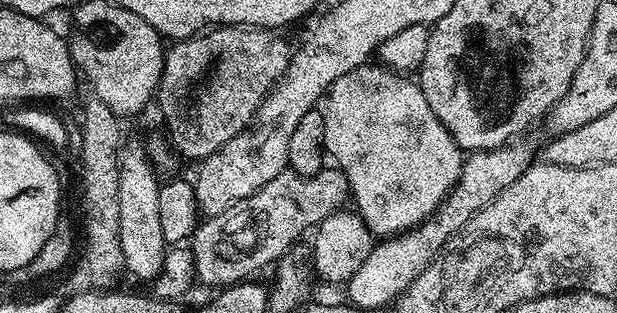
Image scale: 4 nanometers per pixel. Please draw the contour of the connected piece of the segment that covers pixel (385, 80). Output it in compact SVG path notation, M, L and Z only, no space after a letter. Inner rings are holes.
M367 63L356 67L352 71L348 71L348 75L340 75L340 79L336 79L330 84L330 89L326 92L324 104L321 111L326 118L324 119L324 147L326 148L326 156L338 168L342 169L347 181L350 184L349 196L352 198L353 208L359 217L364 219L364 223L370 228L375 238L385 239L395 235L401 235L407 229L414 228L424 219L432 216L440 207L442 200L450 193L450 188L458 182L458 176L462 170L462 162L464 160L464 150L456 143L456 139L452 139L452 135L448 131L448 127L444 127L444 123L440 123L440 119L436 117L432 111L432 107L428 105L428 99L424 99L424 91L417 80L408 78L401 72L388 69L381 63Z

